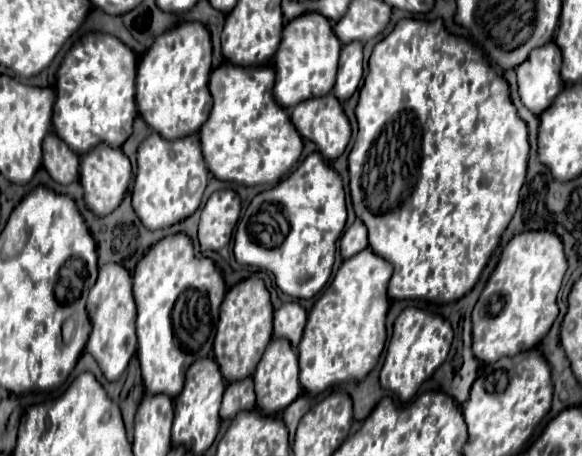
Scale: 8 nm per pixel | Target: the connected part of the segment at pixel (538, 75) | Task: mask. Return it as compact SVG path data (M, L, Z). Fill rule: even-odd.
M556 43L534 49L530 57L516 67L520 101L534 115L544 113L562 91L560 67L562 55Z

